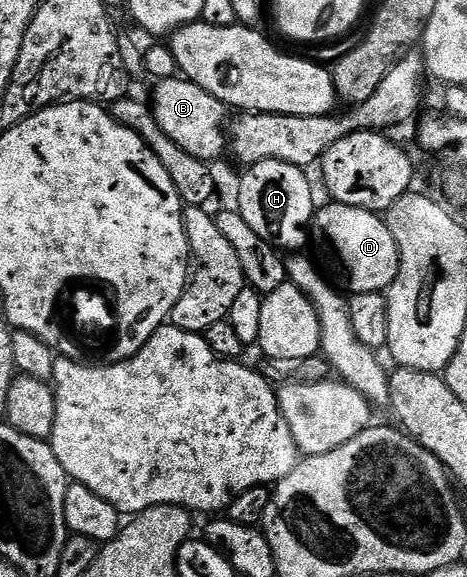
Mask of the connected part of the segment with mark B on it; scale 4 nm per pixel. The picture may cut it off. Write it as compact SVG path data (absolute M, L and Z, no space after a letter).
M172 76L169 80L157 80L150 99L150 107L158 126L166 130L169 138L174 138L182 150L194 154L194 158L215 162L223 152L226 152L226 105L214 98L202 86L181 78Z

